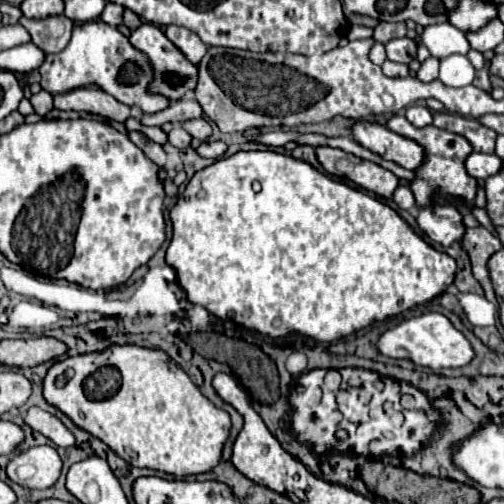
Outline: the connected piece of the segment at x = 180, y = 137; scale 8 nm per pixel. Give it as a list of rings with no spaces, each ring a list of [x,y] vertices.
[[[176,123],[176,125],[174,125],[174,129],[168,133],[168,141],[170,141],[174,147],[178,147],[178,149],[186,149],[186,147],[190,147],[192,137],[190,137],[190,133],[188,133],[188,131],[184,131],[184,129],[182,129],[182,125],[180,125],[180,123]]]

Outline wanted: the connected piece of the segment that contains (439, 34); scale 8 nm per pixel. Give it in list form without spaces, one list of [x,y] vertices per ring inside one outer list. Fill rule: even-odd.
[[[450,23],[426,27],[422,33],[422,43],[428,47],[432,57],[448,57],[452,53],[466,55],[470,51],[464,33]]]

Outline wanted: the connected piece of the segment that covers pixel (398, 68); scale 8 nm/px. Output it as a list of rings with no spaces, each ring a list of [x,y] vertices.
[[[384,61],[382,71],[384,71],[388,77],[408,77],[408,75],[410,75],[408,65],[404,65],[404,63],[394,63],[394,61]]]

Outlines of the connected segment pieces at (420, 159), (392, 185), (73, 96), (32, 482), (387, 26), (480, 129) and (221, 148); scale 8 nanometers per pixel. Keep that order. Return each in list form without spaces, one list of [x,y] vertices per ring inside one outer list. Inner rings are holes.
[[[360,121],[354,125],[354,137],[366,149],[378,153],[382,159],[398,163],[404,169],[420,169],[426,159],[422,145],[394,133],[386,125]]]
[[[316,147],[316,157],[324,169],[336,177],[348,177],[358,187],[382,197],[392,197],[400,185],[400,179],[372,161],[362,161],[342,149]]]
[[[80,87],[68,93],[60,93],[54,97],[56,109],[74,109],[74,111],[88,111],[108,117],[112,121],[124,123],[130,117],[130,107],[116,101],[112,95],[104,93],[98,87]]]
[[[30,447],[18,453],[6,465],[6,475],[10,481],[28,489],[46,489],[60,477],[62,459],[54,447]]]
[[[378,23],[376,29],[374,29],[374,39],[380,41],[380,43],[388,43],[390,39],[396,39],[396,37],[404,37],[406,35],[406,25],[404,23]]]
[[[434,113],[436,127],[448,129],[452,133],[458,133],[468,139],[474,151],[480,153],[494,153],[494,143],[496,143],[496,133],[484,125],[480,125],[474,119],[462,117],[462,115],[452,115],[452,113]]]
[[[204,141],[204,143],[198,145],[196,151],[198,151],[200,157],[218,159],[218,157],[224,155],[224,151],[226,151],[226,143],[222,143],[222,141]]]

